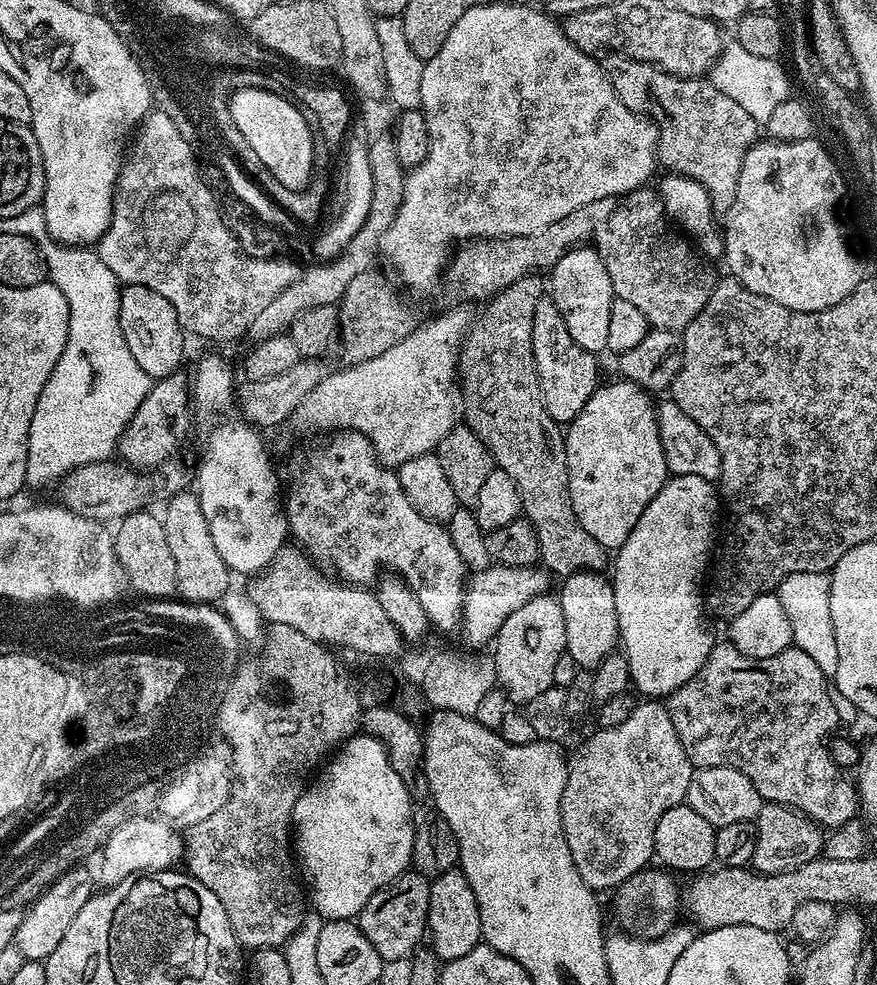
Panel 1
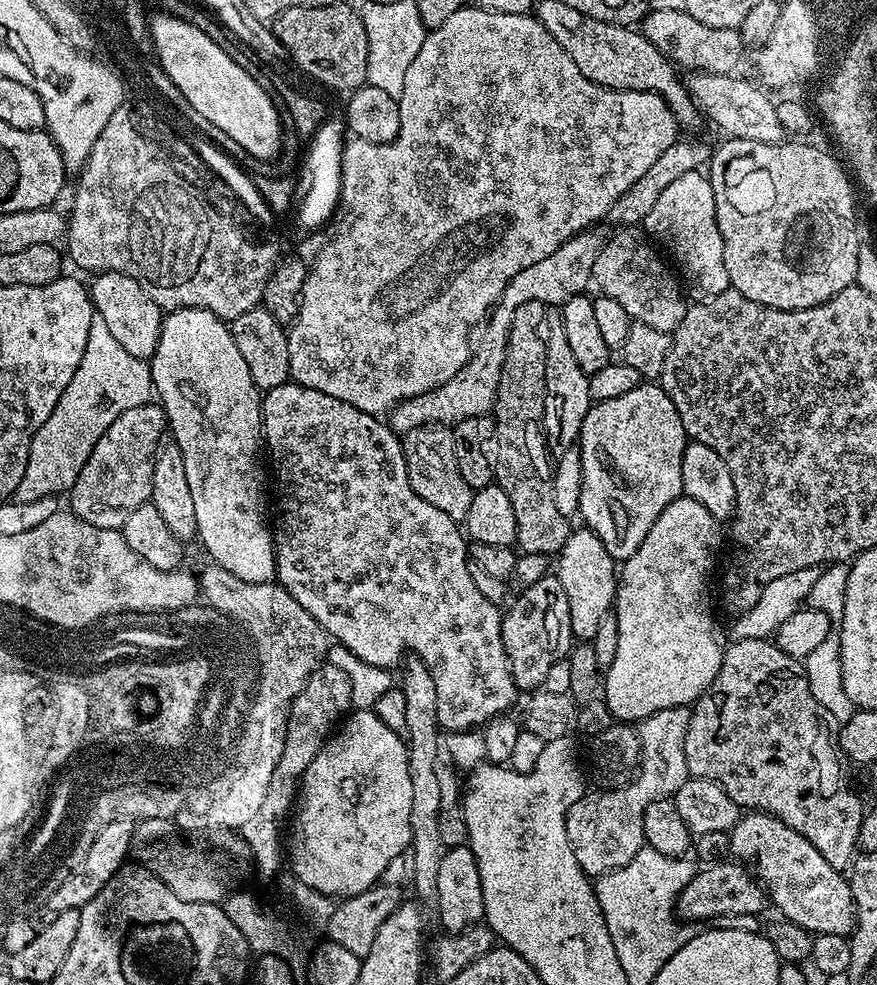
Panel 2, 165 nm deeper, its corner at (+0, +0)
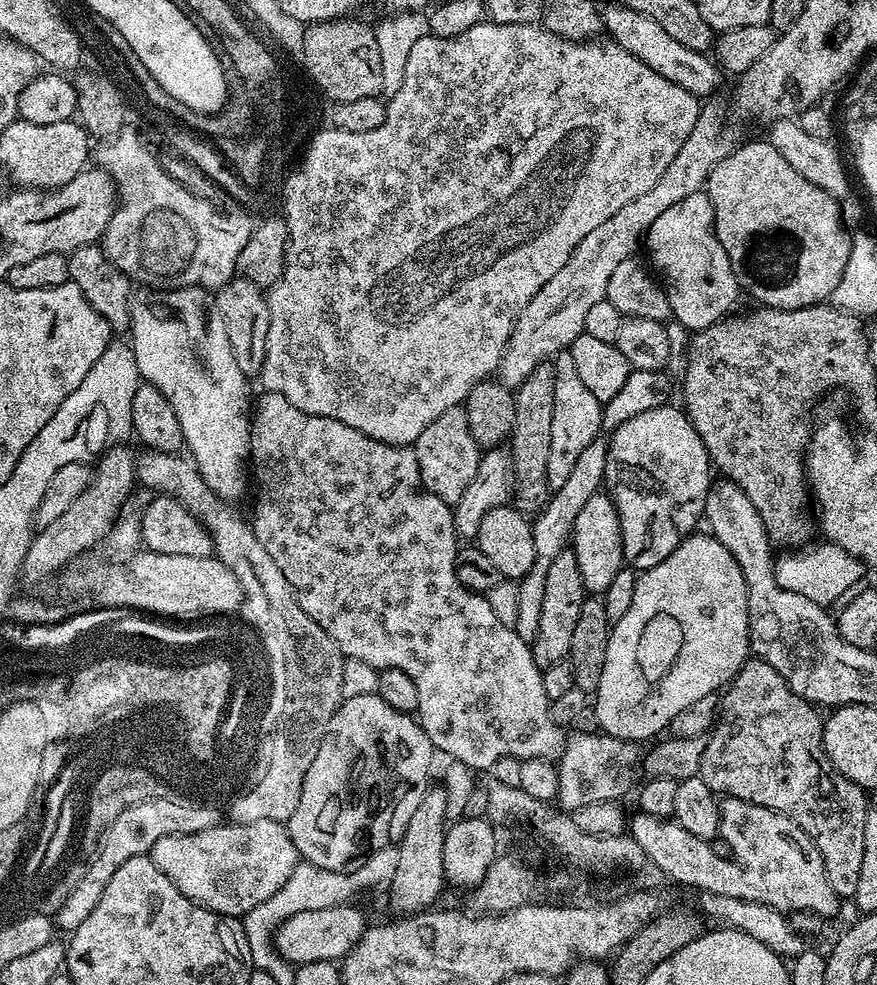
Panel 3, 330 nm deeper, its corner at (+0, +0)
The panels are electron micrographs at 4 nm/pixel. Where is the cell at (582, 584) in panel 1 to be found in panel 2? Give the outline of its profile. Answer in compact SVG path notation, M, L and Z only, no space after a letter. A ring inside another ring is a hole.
M577 527L566 538L566 546L554 560L554 574L566 590L570 602L570 626L577 641L590 642L598 632L601 619L607 612L613 611L616 602L616 585L618 583L618 564L612 555L602 546L602 538L588 528Z

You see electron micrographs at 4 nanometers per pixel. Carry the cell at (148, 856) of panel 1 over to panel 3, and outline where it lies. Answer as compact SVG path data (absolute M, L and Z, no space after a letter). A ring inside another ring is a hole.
M255 820L252 824L224 822L194 834L170 834L154 842L150 855L154 866L186 898L211 912L237 918L243 918L254 906L278 893L298 863L294 842L279 820Z

